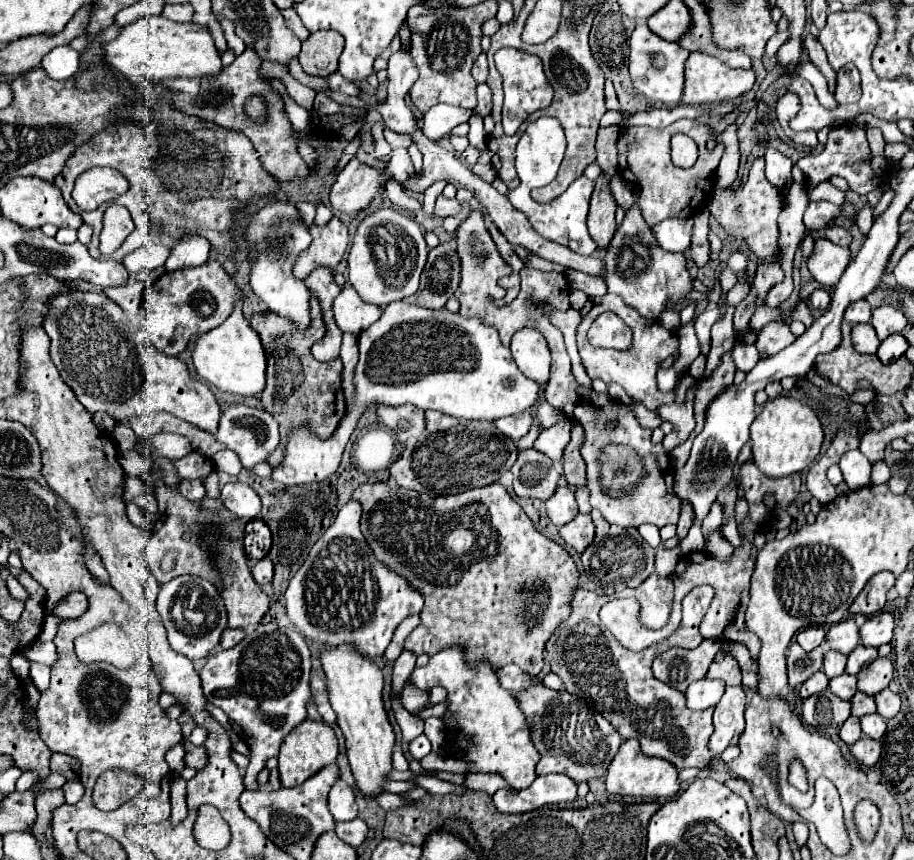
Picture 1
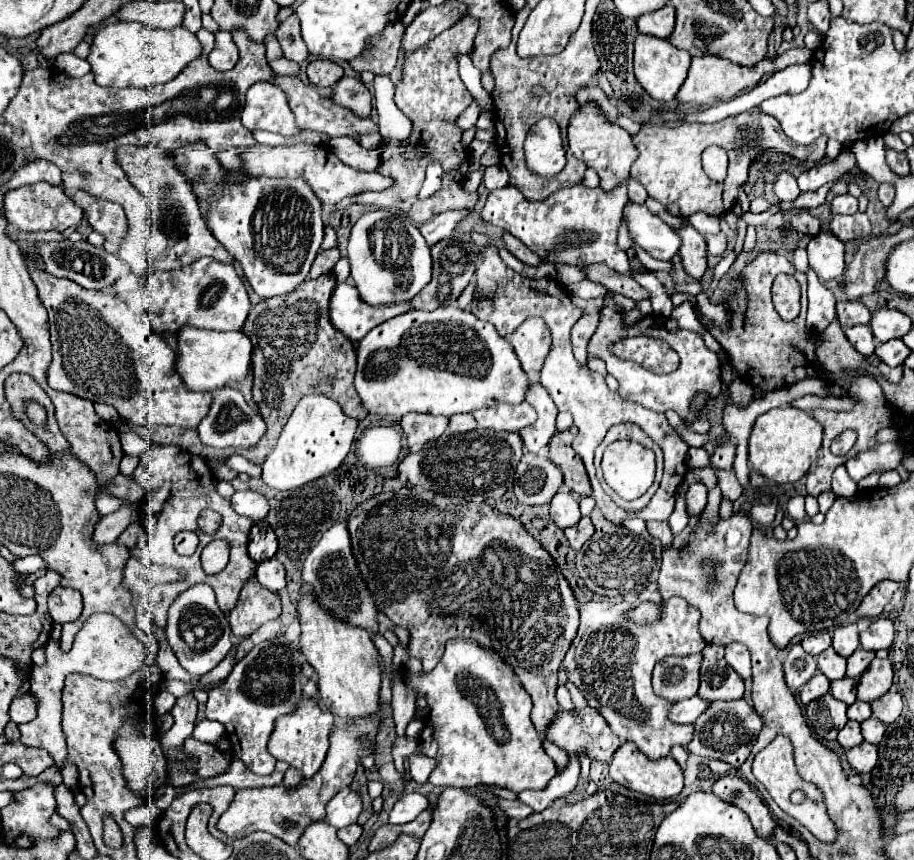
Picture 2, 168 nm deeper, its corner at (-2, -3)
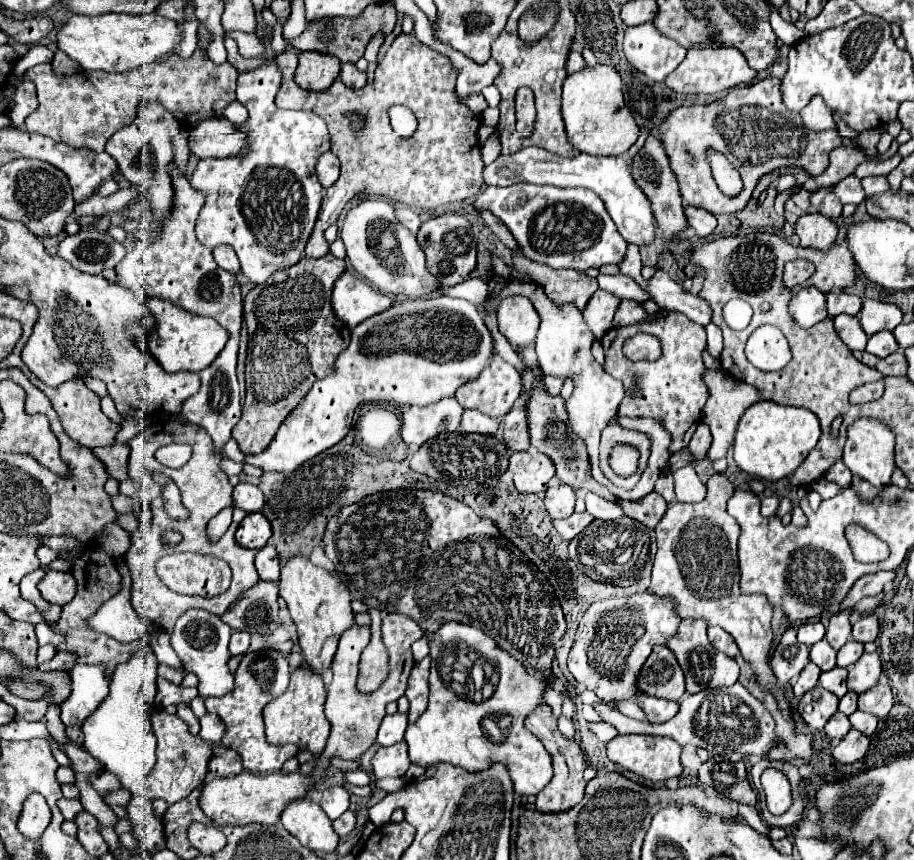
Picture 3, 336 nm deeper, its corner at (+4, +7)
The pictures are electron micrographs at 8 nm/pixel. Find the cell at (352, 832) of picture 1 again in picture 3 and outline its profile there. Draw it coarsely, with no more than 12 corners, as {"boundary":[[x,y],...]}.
{"boundary":[[347,810],[333,822],[339,836],[355,828],[355,814]]}

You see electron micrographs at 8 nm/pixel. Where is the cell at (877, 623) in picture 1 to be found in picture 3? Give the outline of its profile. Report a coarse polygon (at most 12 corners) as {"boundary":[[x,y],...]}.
{"boundary":[[863,614],[853,624],[851,638],[857,642],[875,642],[879,620]]}

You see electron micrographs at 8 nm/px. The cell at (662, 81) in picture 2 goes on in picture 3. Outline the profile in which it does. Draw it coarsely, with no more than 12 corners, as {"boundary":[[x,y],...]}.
{"boundary":[[653,22],[627,28],[627,62],[663,82],[687,50]]}

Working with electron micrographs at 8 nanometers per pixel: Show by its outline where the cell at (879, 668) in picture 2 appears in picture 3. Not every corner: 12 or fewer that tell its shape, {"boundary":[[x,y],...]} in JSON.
{"boundary":[[865,652],[847,670],[849,690],[873,688],[883,672],[879,654]]}

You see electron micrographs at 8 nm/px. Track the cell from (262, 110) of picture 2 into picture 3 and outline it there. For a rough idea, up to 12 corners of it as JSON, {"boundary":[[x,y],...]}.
{"boundary":[[241,72],[241,156],[201,160],[195,226],[263,284],[317,222],[325,120],[281,110],[281,72]]}

